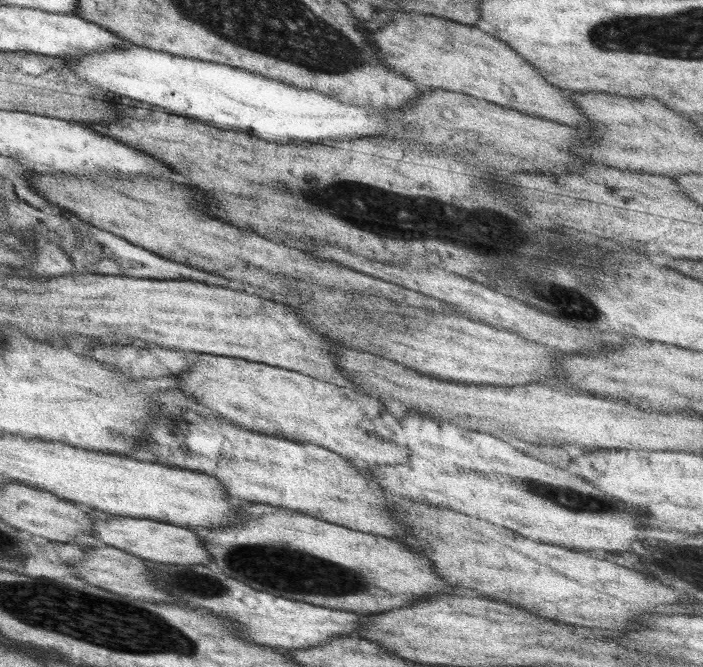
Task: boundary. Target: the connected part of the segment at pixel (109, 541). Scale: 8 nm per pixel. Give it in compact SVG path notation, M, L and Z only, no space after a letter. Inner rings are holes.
M120 516L107 518L102 522L94 522L94 524L94 537L99 540L99 544L119 548L143 560L166 564L202 564L202 566L213 562L210 551L206 551L206 547L202 545L204 541L188 526L182 527L152 519Z

